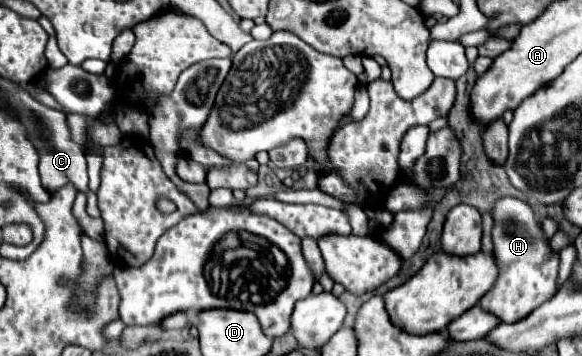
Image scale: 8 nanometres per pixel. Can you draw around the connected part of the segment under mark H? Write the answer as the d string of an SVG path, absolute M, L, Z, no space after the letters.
M502 197L494 207L494 255L500 267L500 277L496 285L482 297L480 305L502 317L504 323L514 323L532 313L542 301L548 301L556 293L558 275L558 255L552 253L542 227L538 225L534 211L528 203L516 197Z

